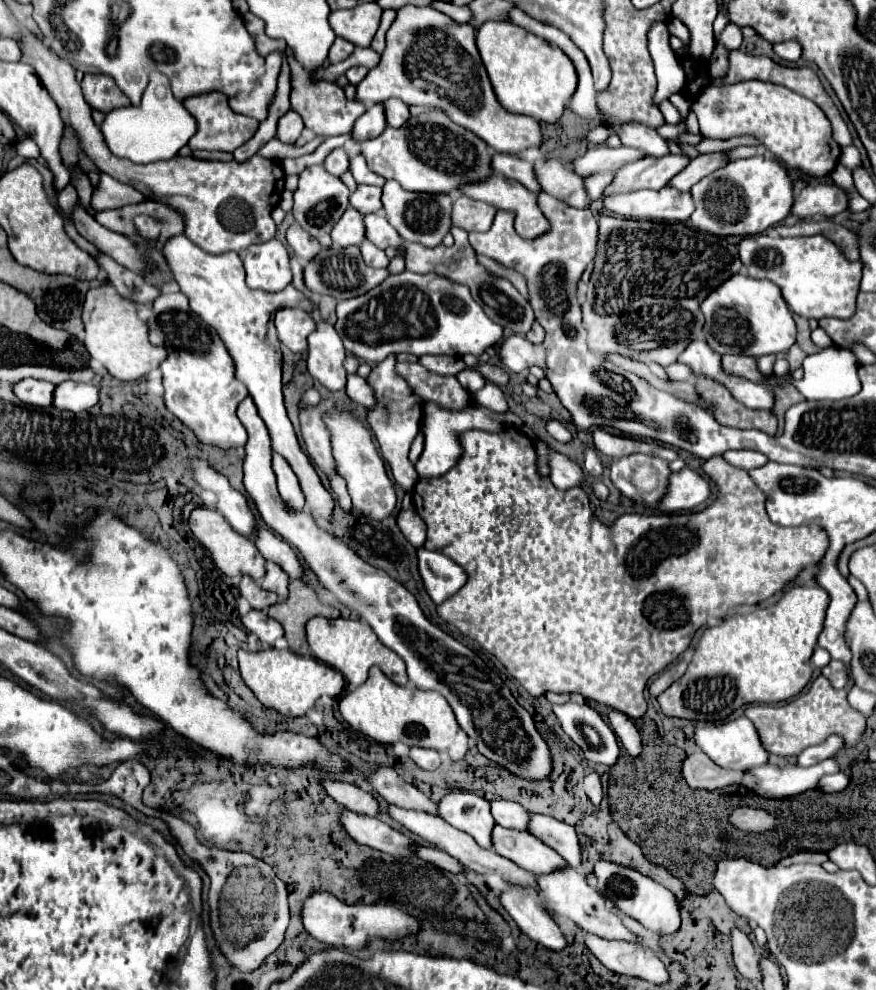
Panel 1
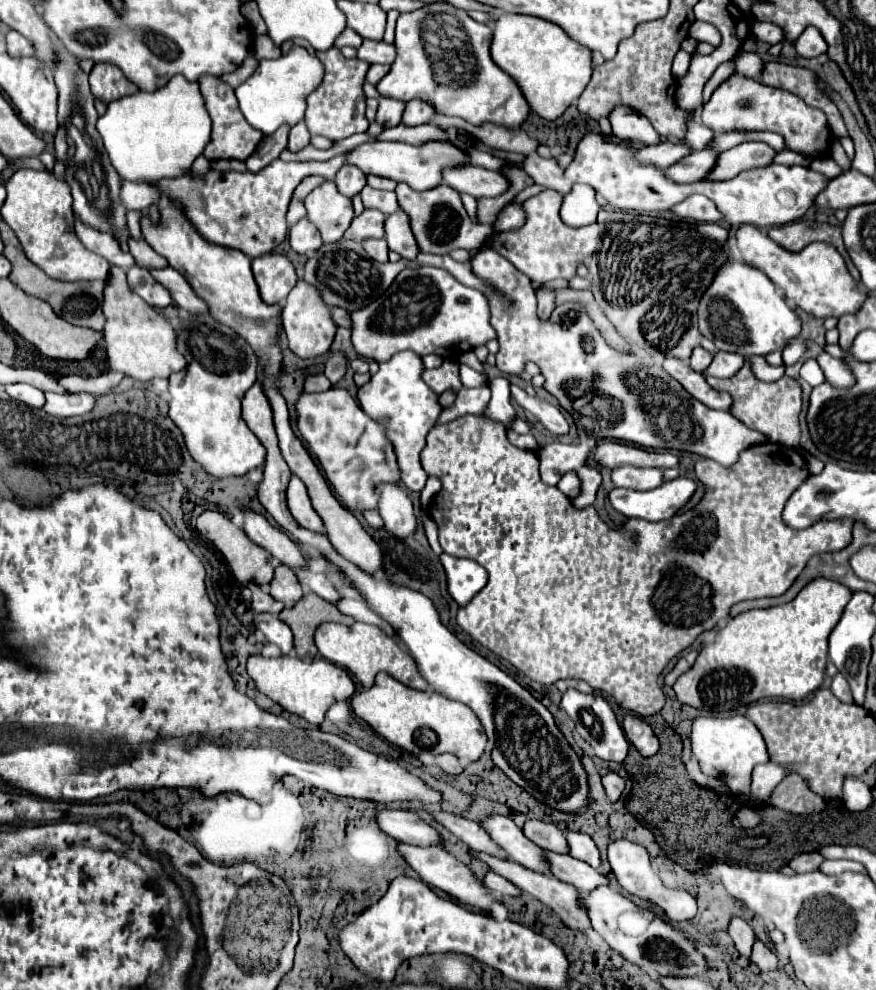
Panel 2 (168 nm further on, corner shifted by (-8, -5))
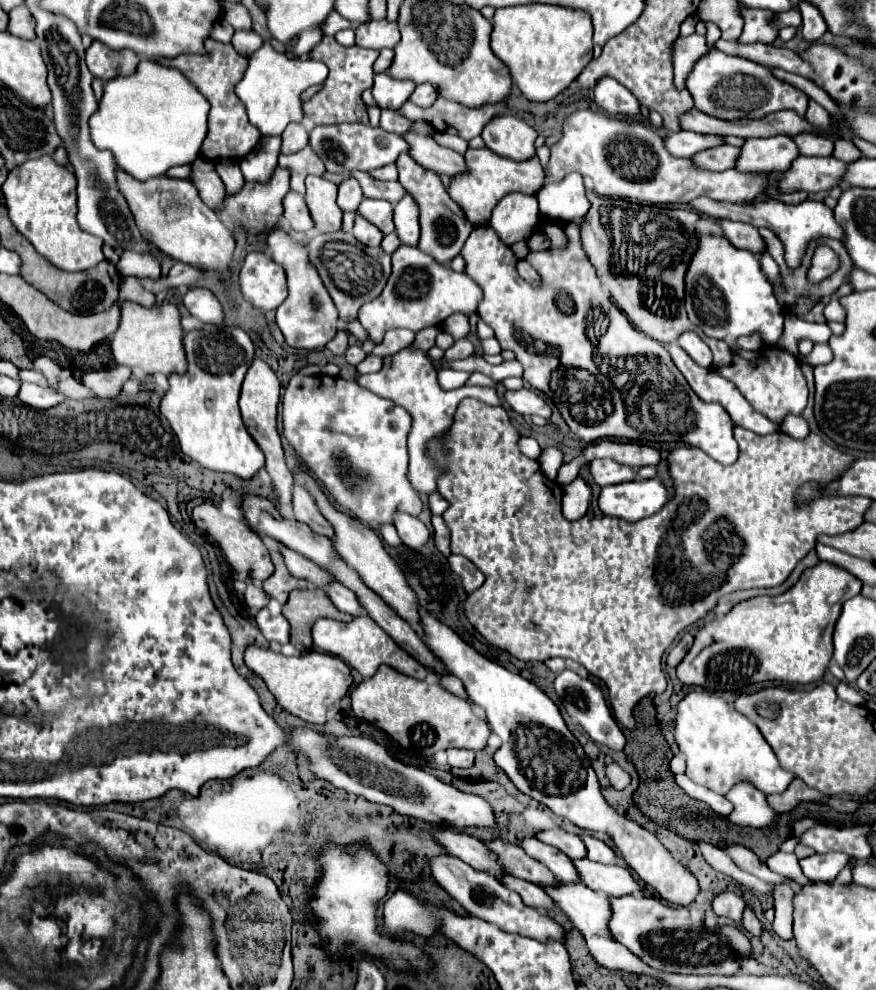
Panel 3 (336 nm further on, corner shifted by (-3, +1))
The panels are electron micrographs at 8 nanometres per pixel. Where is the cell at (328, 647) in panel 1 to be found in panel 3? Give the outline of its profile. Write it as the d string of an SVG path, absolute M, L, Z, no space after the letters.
M365 614L353 618L351 622L337 622L337 620L329 620L329 618L317 620L313 624L313 646L319 648L321 652L341 658L351 668L355 668L365 680L371 678L381 664L387 664L387 666L395 668L397 672L417 678L417 680L427 678L427 668L421 662L417 662L409 652L405 652L401 646L397 646L395 640L385 630L377 628L377 624L373 624L373 620L369 620L369 616L365 616Z

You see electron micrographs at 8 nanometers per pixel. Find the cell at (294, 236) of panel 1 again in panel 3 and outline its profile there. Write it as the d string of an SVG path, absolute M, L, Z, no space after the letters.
M289 192L289 196L285 196L283 216L287 218L291 230L297 232L297 234L309 234L313 230L313 226L315 226L303 196L297 194L297 192Z

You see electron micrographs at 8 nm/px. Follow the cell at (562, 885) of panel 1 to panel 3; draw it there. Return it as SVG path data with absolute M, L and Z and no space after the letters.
M647 896L609 898L611 918L607 922L613 940L629 948L647 966L671 974L737 974L737 958L749 954L751 946L737 926L721 926L711 932L701 922L691 920L687 908L665 906Z

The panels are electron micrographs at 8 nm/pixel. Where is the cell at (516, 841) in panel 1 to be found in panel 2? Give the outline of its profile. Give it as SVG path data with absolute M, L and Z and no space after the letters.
M546 852L546 858L550 860L550 868L552 874L566 882L576 886L580 892L590 892L602 884L608 884L608 876L604 876L602 872L594 870L590 864L574 860L568 854L554 854L554 852Z

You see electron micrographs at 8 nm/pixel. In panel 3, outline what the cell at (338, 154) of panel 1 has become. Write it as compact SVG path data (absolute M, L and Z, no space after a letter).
M345 176L343 182L339 184L339 198L337 198L337 204L341 206L343 212L347 212L347 210L355 210L361 200L363 200L361 186L357 184L357 180L355 180L353 176Z

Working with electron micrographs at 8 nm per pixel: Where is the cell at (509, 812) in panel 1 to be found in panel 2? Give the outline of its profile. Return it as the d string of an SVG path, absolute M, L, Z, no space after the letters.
M528 820L524 824L524 834L526 834L528 840L542 846L544 850L558 852L558 854L568 854L566 836L554 824L546 824L546 822L540 822L540 820Z

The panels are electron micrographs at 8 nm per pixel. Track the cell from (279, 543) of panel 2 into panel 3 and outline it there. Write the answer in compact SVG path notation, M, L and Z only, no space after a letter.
M279 544L279 550L283 554L283 560L285 560L285 566L287 570L297 576L297 578L305 578L317 586L325 586L331 578L329 578L329 572L325 572L323 568L317 568L317 564L313 564L309 558L297 554L295 550L289 550L287 546Z

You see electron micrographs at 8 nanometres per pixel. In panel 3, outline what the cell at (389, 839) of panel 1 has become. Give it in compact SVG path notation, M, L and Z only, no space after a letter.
M439 854L439 856L429 858L429 868L431 868L431 876L435 878L435 882L445 892L449 892L471 916L491 922L505 932L513 932L513 934L521 934L521 936L529 936L529 938L537 938L537 940L553 938L553 940L563 942L563 928L559 924L555 924L555 920L551 920L547 914L541 914L535 908L525 906L517 892L507 890L497 878L489 876L487 872L475 870L473 866L469 866L467 862L455 858L451 854Z

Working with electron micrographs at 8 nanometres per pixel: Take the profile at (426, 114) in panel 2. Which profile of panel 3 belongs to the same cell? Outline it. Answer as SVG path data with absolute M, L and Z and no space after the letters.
M421 84L413 90L409 100L421 108L429 108L437 100L437 88L433 88L431 84Z

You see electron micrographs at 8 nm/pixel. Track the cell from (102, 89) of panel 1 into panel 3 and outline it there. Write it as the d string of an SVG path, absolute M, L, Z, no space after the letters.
M93 42L87 48L87 66L93 74L93 78L99 78L103 82L113 80L117 76L131 76L135 74L139 64L139 56L135 52L113 52L101 42Z

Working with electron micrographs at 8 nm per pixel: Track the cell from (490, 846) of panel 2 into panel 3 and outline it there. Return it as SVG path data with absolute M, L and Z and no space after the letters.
M493 838L493 840L481 840L485 844L485 848L489 848L489 852L493 852L497 856L497 862L499 866L515 876L515 878L523 878L523 880L529 880L533 884L555 884L555 878L553 874L537 860L533 860L531 856L527 856L523 852L521 846L517 844L509 844L509 842L503 842L501 838Z

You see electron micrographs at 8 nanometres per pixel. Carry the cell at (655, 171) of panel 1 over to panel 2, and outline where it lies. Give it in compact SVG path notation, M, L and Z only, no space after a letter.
M712 150L692 152L690 156L682 158L674 166L666 168L666 176L670 176L674 182L680 182L680 184L690 184L690 182L706 180L710 170L714 168L716 160L718 160L718 154L712 152Z

